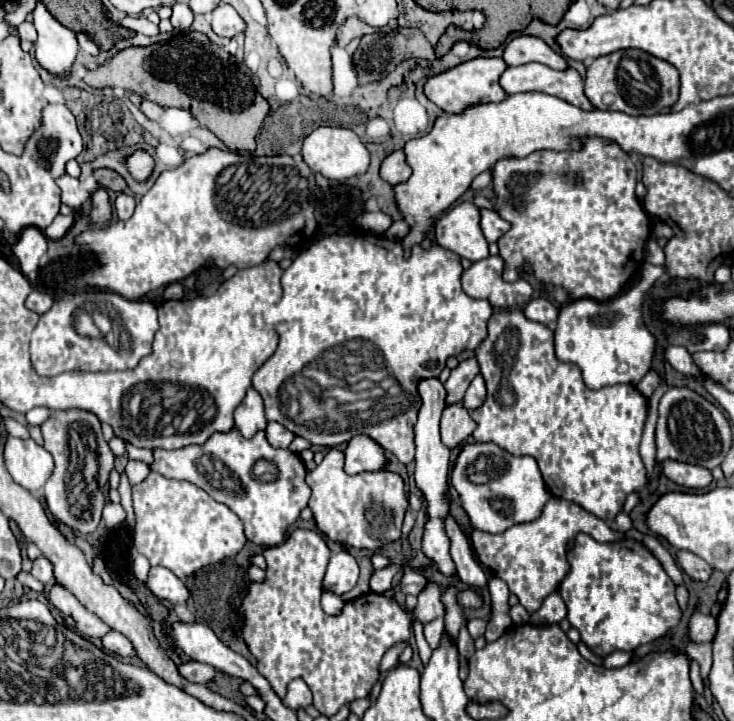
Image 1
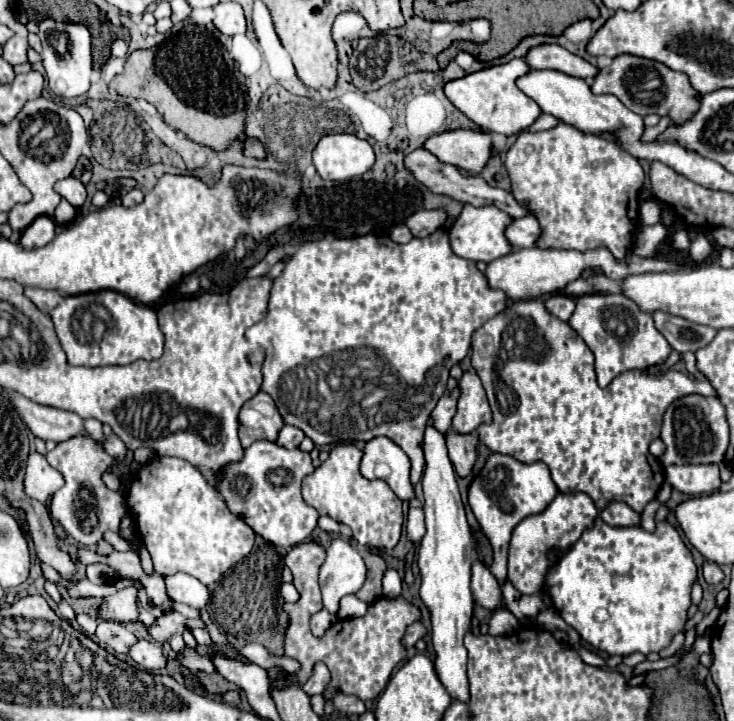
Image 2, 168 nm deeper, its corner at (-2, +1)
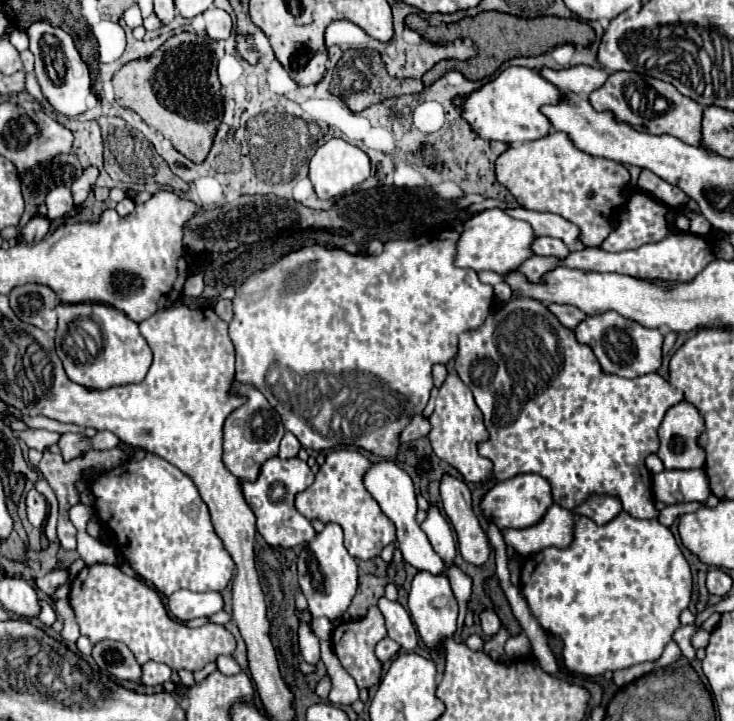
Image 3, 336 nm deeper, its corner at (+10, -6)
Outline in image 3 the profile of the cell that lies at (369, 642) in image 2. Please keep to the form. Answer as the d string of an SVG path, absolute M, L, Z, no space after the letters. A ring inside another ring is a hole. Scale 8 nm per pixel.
M376 607L368 609L368 617L366 619L358 619L358 621L344 621L340 623L334 633L332 633L332 643L334 643L334 653L338 655L342 667L354 677L356 685L360 689L370 689L380 681L380 671L382 671L382 663L378 661L378 657L374 655L374 647L380 639L386 637L386 627L384 627L384 617L380 615L380 611Z

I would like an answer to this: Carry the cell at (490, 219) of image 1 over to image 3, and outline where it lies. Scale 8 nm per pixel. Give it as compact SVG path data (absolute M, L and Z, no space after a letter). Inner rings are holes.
M538 237L532 245L532 251L536 255L556 257L556 259L566 259L570 255L570 251L564 247L564 243L560 243L560 239L552 239L552 237Z

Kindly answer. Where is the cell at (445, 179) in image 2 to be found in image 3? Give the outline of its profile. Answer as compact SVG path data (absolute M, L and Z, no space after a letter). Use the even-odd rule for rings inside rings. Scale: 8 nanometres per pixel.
M508 209L506 213L514 219L522 219L526 223L530 223L532 229L536 231L536 235L548 235L548 237L556 237L556 239L564 241L564 245L570 251L580 251L586 247L580 241L580 229L560 215L540 213L540 211L530 211L530 209Z

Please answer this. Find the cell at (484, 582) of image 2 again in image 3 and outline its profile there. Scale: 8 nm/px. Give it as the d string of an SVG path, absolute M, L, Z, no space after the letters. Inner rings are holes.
M484 611L482 615L480 615L480 621L482 621L482 629L484 629L484 633L488 635L488 637L494 637L496 633L498 633L498 629L500 629L500 619L498 619L498 615L494 613L494 611Z

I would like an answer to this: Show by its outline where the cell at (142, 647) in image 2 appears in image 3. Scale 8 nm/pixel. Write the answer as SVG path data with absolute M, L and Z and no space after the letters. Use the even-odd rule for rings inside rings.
M148 661L146 665L142 665L142 681L144 685L156 687L162 685L166 681L170 681L172 677L172 669L164 663L156 663L156 661Z

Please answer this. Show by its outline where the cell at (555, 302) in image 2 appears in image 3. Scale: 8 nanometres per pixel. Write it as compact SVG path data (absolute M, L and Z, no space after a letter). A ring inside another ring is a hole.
M552 303L552 305L550 305L550 311L552 311L552 313L560 319L560 323L566 325L568 329L576 329L578 323L586 319L586 315L584 315L580 309L572 307L572 305L558 305L558 303Z

